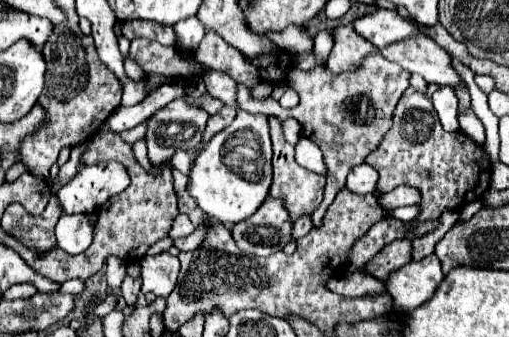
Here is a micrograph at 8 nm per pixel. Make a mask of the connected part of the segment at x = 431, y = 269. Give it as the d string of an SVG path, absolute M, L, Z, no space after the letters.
M429 255L423 261L411 261L409 265L399 267L395 273L383 281L387 295L393 297L393 311L407 313L435 293L435 285L443 281L443 271L439 259Z

